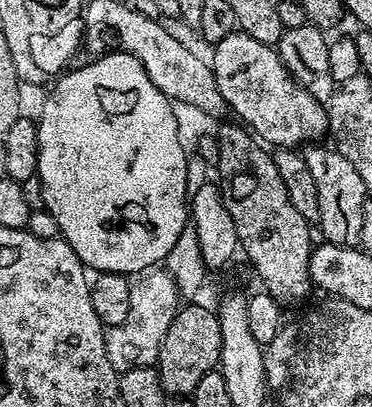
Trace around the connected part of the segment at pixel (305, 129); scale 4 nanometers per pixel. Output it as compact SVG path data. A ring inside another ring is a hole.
M235 32L224 36L224 40L213 43L214 58L212 57L212 69L214 79L218 85L220 96L224 96L227 107L239 114L241 121L263 143L274 148L298 148L311 140L318 140L321 134L325 135L328 130L328 119L326 117L326 106L318 103L309 94L307 87L298 82L286 71L278 51L275 47L260 44L260 40L252 40L252 36L241 32Z

